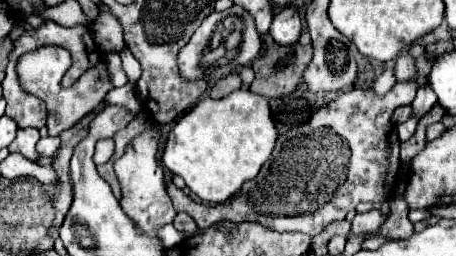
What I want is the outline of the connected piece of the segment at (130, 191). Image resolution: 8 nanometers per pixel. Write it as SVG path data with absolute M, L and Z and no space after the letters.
M152 127L150 131L144 131L140 137L136 137L126 153L114 163L120 187L122 187L122 199L120 205L122 209L128 213L130 219L136 221L136 225L148 233L150 237L156 235L156 229L172 223L176 217L176 211L172 207L172 201L166 193L166 181L164 181L164 169L158 165L156 159L156 149L158 149L158 139L160 139L160 131L158 127Z

